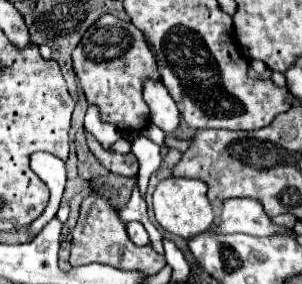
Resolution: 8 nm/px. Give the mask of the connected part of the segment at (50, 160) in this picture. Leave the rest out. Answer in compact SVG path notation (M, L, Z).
M34 153L30 157L30 167L50 189L48 207L30 225L30 233L38 233L56 215L56 211L60 207L60 199L62 199L64 183L66 183L66 169L64 169L64 161L58 159L56 155L52 155L52 153Z

